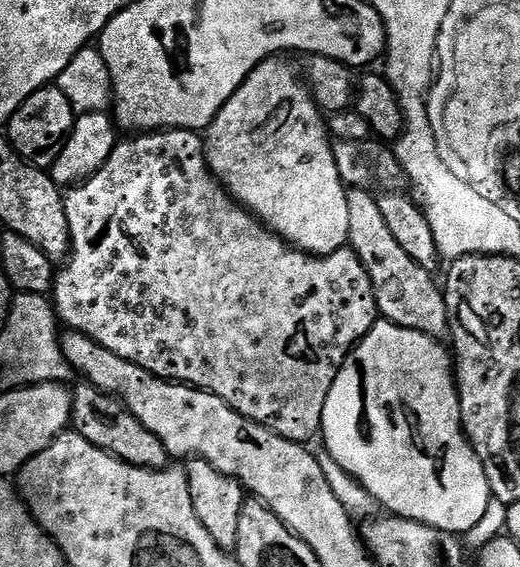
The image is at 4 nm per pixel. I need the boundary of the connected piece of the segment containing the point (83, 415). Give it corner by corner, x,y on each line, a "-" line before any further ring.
80,383
77,389
71,390
72,419
71,428
82,439
94,443
94,447
113,453
127,465
140,465
143,469
163,469
169,464
170,455
166,447
162,447
162,439
154,435
154,431
146,431
146,427
125,407
119,397
111,393
103,393
93,385

